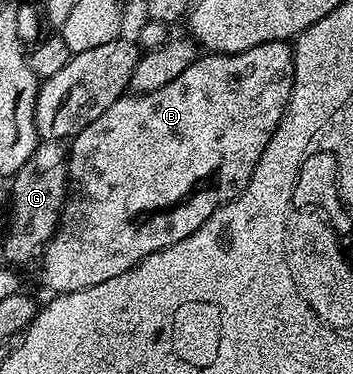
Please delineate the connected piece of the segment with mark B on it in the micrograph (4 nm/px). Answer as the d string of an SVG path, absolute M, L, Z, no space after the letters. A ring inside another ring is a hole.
M287 42L257 44L240 54L204 53L196 57L195 62L189 64L189 68L181 72L181 76L177 76L177 80L165 84L165 88L152 94L131 92L109 104L109 108L105 108L105 112L101 112L101 116L93 120L93 124L89 124L81 133L70 139L67 160L69 185L60 212L59 225L41 255L43 267L39 270L40 280L55 294L68 294L81 288L93 288L93 284L113 280L113 276L121 276L121 272L129 272L138 266L141 260L145 260L145 256L153 256L153 252L161 252L161 248L169 248L169 244L177 244L177 240L185 240L185 236L197 232L201 224L205 224L205 220L209 220L209 216L217 212L217 208L231 201L250 182L253 168L257 160L261 160L261 152L265 152L265 144L269 144L285 112L287 102L291 99L294 75L295 51Z

